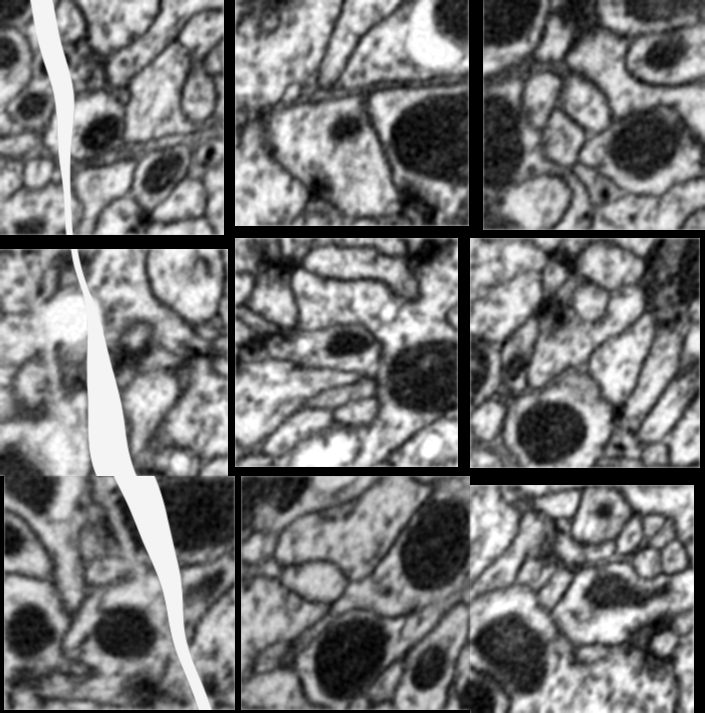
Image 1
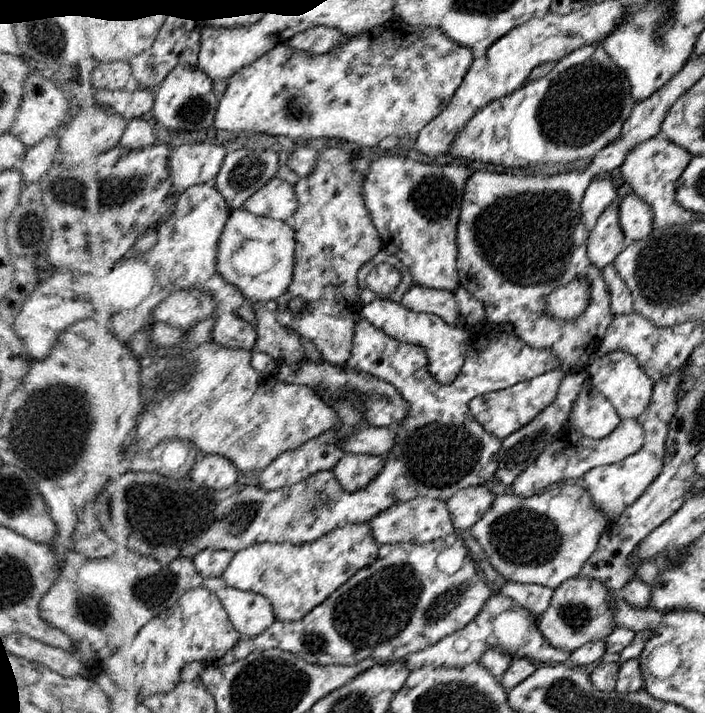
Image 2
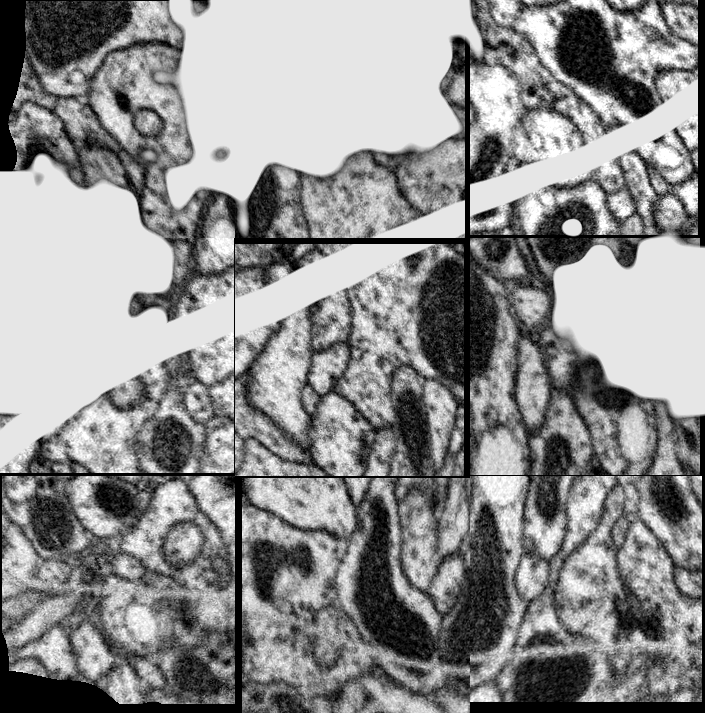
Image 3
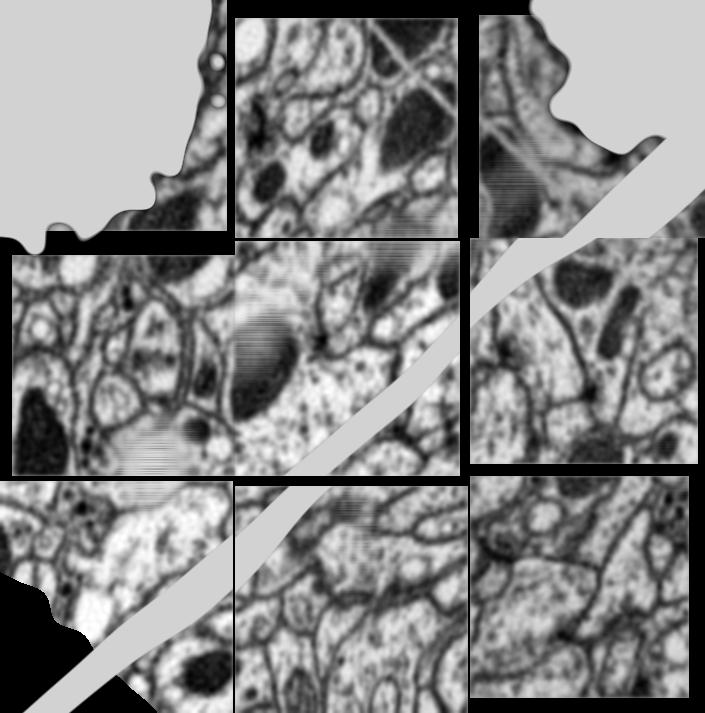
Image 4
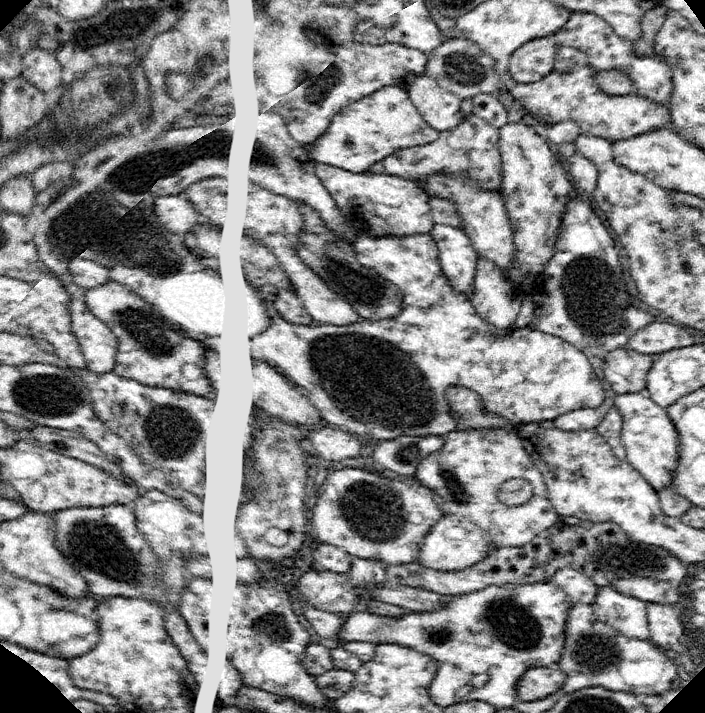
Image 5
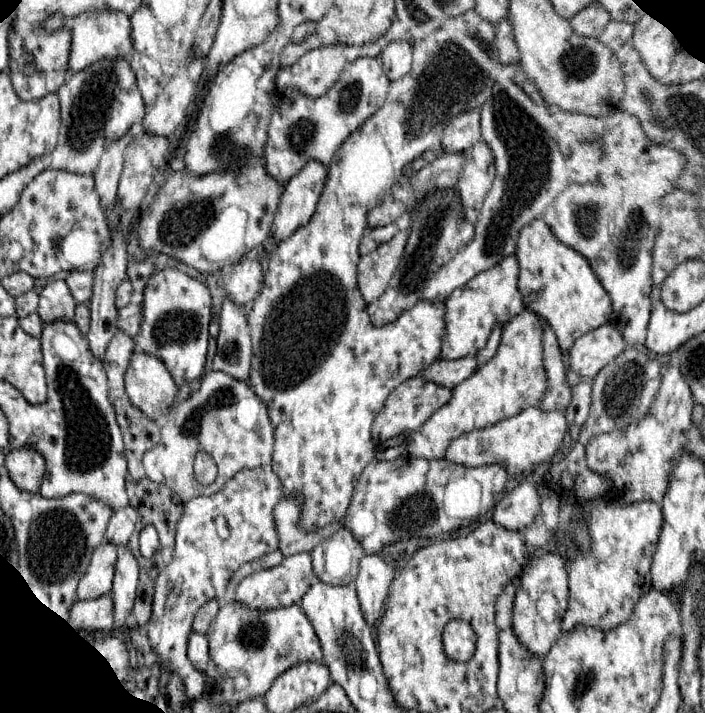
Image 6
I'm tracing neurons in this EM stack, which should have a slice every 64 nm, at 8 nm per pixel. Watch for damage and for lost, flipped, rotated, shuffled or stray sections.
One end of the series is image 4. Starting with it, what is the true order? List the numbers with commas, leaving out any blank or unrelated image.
4, 6, 3, 5, 1, 2

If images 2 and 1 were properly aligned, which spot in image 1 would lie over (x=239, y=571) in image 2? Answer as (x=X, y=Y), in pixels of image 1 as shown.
(x=297, y=545)

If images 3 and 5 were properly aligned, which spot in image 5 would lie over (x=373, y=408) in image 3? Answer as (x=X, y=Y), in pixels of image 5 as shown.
(x=384, y=254)

